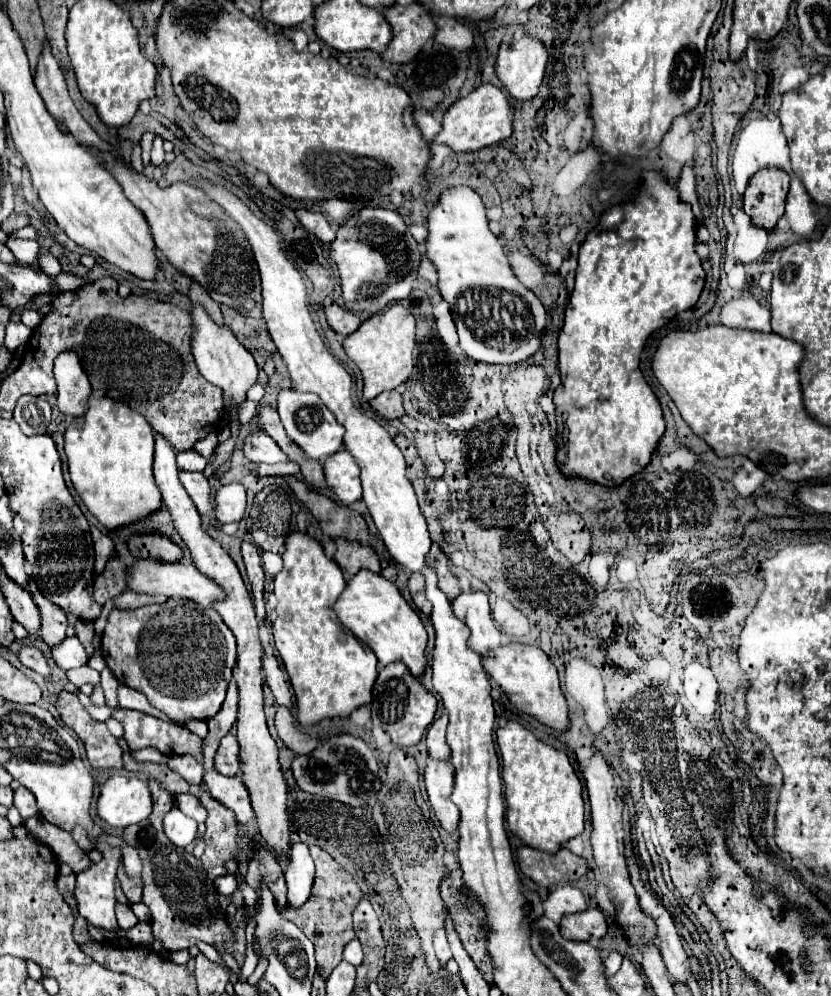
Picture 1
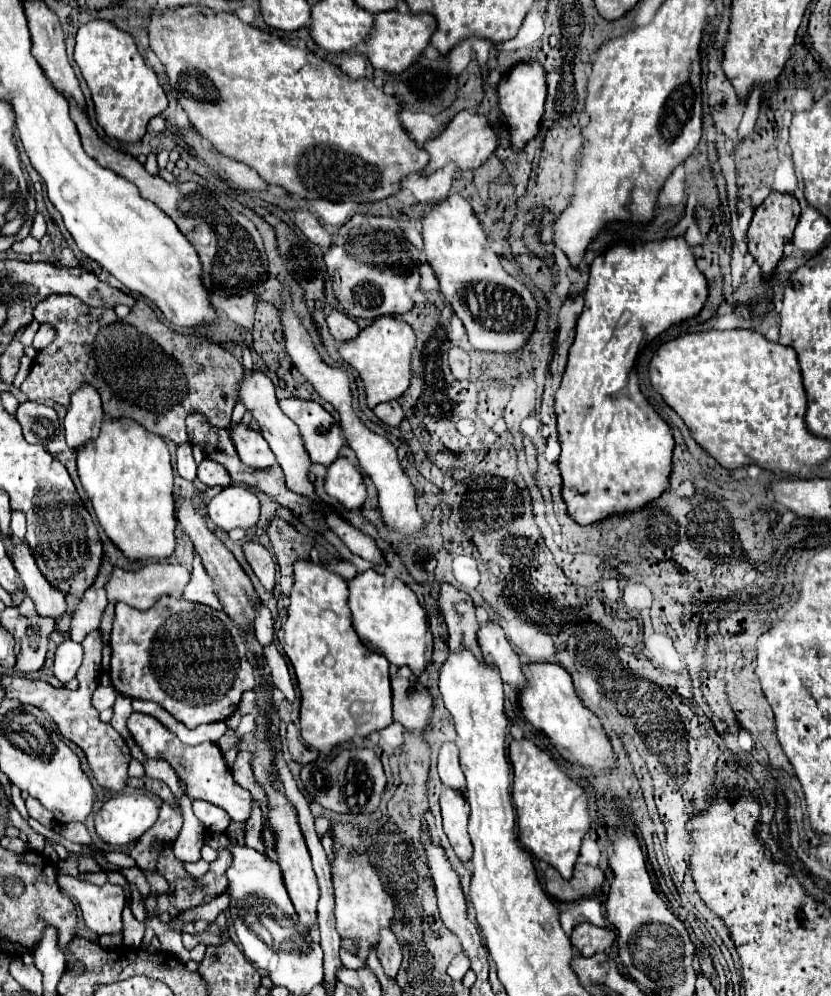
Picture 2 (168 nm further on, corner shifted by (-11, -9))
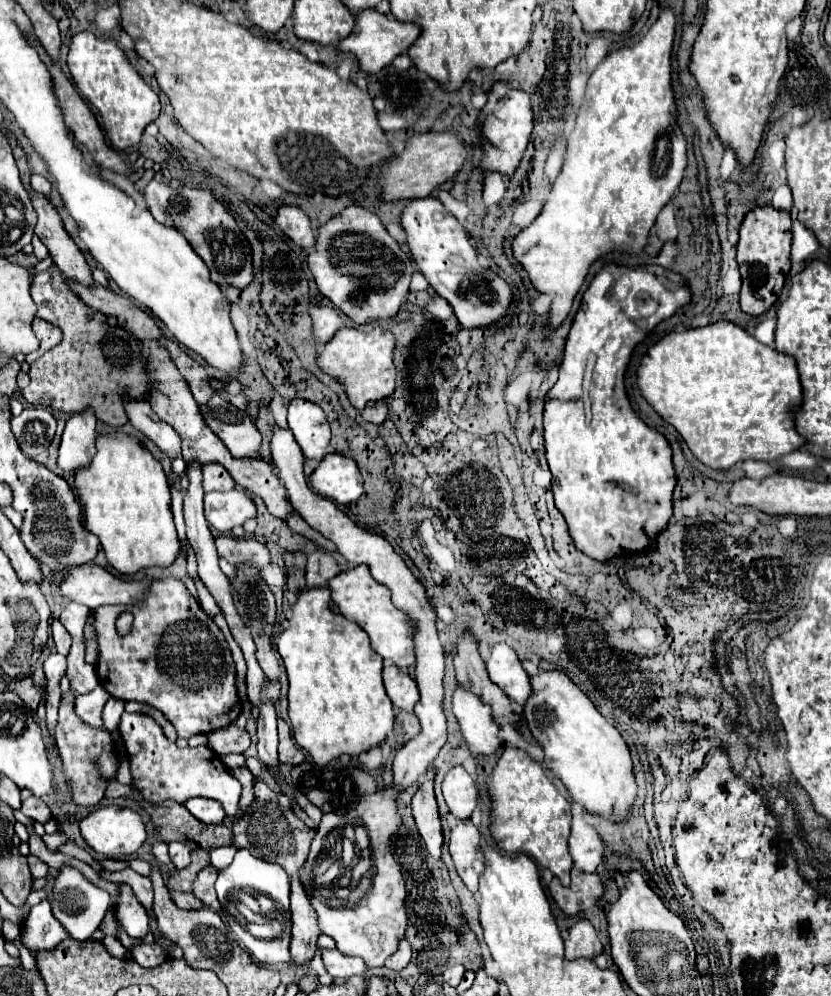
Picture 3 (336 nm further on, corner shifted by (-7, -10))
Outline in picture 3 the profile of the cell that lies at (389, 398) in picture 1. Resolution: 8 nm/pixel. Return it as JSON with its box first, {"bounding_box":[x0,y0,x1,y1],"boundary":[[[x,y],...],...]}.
{"bounding_box":[362,400,388,426],"boundary":[[[384,400],[368,402],[366,408],[362,410],[362,416],[364,416],[364,420],[368,420],[368,422],[380,426],[380,424],[386,420],[386,416],[388,416],[388,406],[386,406]]]}

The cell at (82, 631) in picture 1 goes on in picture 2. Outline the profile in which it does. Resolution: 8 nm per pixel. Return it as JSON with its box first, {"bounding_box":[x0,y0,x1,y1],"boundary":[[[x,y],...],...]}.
{"bounding_box":[2,631,132,793],"boundary":[[[100,631],[90,633],[90,637],[86,637],[82,647],[84,647],[84,661],[82,661],[82,665],[78,669],[78,675],[76,675],[76,679],[80,683],[76,691],[70,691],[66,687],[56,689],[56,687],[48,685],[46,681],[32,681],[32,679],[22,679],[22,677],[2,677],[2,683],[6,687],[6,697],[18,699],[22,703],[44,709],[54,719],[54,723],[56,723],[58,731],[62,733],[62,737],[70,739],[72,743],[76,743],[84,751],[86,759],[88,759],[88,765],[90,765],[98,785],[104,787],[106,791],[118,793],[126,785],[126,779],[128,779],[126,769],[128,769],[128,763],[130,763],[132,757],[130,757],[126,741],[118,735],[118,731],[110,723],[100,721],[98,711],[90,703],[92,693],[100,683],[100,679],[98,679],[98,675],[100,675],[100,657],[102,657]]]}

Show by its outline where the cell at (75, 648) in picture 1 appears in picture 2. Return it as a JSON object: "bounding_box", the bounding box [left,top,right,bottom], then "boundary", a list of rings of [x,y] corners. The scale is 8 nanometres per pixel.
{"bounding_box":[54,641,82,683],"boundary":[[[66,641],[56,649],[54,657],[54,677],[60,683],[68,683],[76,677],[76,671],[82,663],[82,645],[74,641]]]}

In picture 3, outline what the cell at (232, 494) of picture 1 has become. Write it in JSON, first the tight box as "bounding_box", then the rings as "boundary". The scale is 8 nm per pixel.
{"bounding_box":[204,488,256,532],"boundary":[[[242,488],[204,494],[204,512],[208,524],[218,532],[230,532],[232,528],[242,526],[246,520],[256,518],[256,506],[250,494]]]}

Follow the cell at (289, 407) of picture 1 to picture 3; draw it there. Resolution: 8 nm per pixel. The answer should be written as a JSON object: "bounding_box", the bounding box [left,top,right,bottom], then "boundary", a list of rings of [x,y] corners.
{"bounding_box":[288,398,330,462],"boundary":[[[294,398],[288,404],[288,428],[292,430],[306,458],[320,462],[326,456],[326,448],[330,444],[330,426],[320,406]]]}

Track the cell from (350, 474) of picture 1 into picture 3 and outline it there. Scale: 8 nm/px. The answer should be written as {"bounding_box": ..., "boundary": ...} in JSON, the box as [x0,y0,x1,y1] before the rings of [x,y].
{"bounding_box":[310,454,362,504],"boundary":[[[328,454],[310,476],[316,494],[326,496],[336,504],[352,504],[362,496],[362,476],[352,458]]]}

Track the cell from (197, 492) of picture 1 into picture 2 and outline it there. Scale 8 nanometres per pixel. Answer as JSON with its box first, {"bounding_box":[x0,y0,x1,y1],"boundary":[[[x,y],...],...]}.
{"bounding_box":[176,443,196,479],"boundary":[[[182,443],[176,447],[176,469],[184,479],[196,479],[196,461],[192,457],[190,445]]]}

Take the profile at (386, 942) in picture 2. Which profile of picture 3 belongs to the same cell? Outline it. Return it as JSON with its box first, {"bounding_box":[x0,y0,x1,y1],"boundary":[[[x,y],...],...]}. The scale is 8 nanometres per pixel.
{"bounding_box":[386,938,412,972],"boundary":[[[402,938],[400,944],[398,944],[398,950],[394,954],[390,954],[390,958],[386,958],[386,968],[394,970],[394,972],[400,972],[402,968],[406,968],[406,964],[410,962],[412,958],[412,952],[410,952],[410,944]]]}

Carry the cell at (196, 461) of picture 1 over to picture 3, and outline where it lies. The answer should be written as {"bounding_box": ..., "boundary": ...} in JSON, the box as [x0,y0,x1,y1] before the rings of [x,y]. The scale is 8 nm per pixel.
{"bounding_box":[202,464,236,492],"boundary":[[[204,464],[202,466],[202,488],[204,492],[212,490],[232,490],[236,482],[230,478],[230,474],[220,464]]]}

